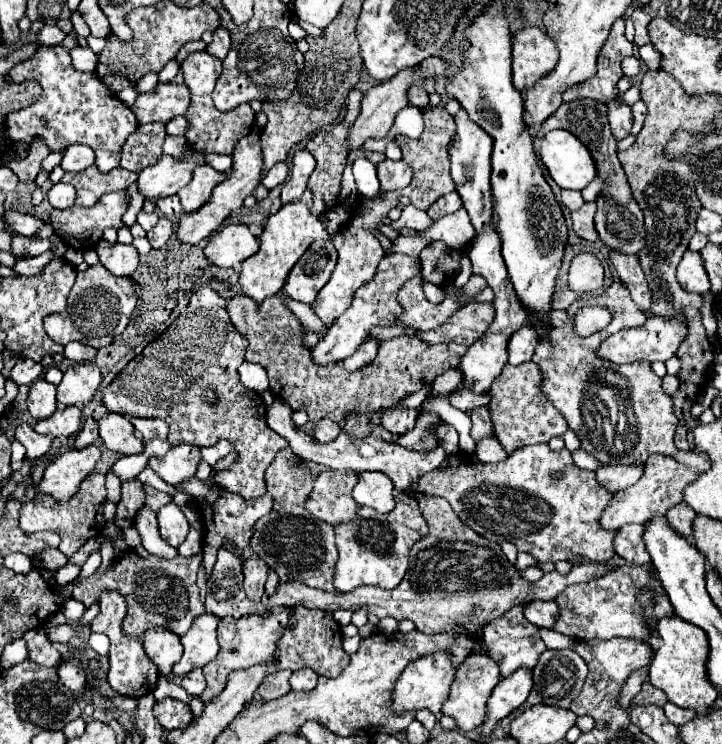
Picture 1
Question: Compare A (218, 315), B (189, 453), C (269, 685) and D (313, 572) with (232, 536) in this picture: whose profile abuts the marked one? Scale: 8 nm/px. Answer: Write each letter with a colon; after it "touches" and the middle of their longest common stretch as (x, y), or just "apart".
A: touches (233, 492)
B: touches (184, 479)
C: apart
D: touches (261, 518)

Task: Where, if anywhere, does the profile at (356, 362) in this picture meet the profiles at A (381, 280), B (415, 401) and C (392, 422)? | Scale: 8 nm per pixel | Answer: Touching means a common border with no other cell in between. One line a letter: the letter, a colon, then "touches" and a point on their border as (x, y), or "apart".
A: touches (354, 351)
B: apart
C: apart

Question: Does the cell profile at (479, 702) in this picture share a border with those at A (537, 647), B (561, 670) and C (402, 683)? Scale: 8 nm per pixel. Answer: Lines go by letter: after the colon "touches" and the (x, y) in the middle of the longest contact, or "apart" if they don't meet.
A: touches (495, 663)
B: apart
C: touches (448, 692)

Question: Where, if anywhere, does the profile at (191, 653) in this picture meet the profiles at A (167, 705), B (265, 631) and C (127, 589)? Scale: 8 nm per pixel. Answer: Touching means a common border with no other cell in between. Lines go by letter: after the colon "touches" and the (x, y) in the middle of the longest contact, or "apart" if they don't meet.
A: apart
B: touches (217, 643)
C: touches (191, 624)

